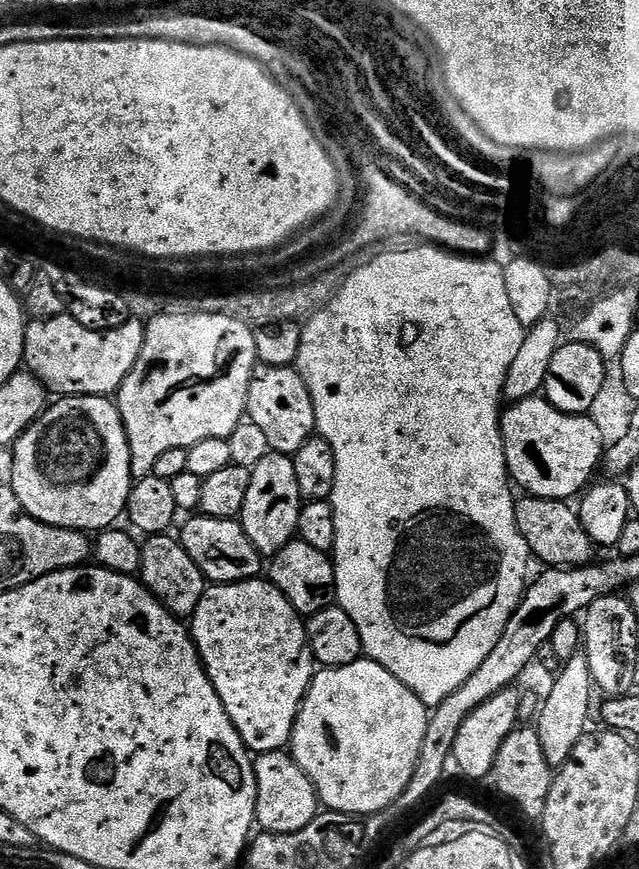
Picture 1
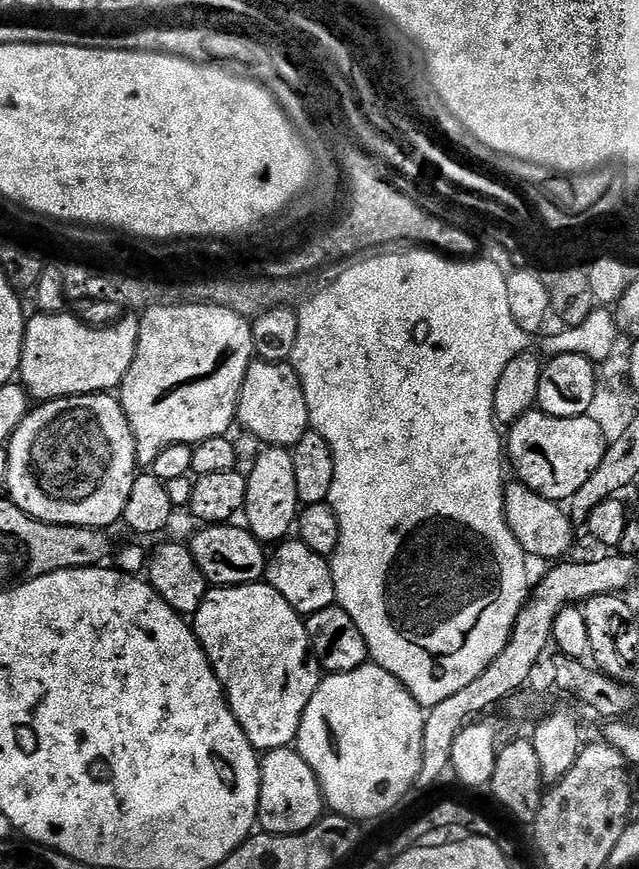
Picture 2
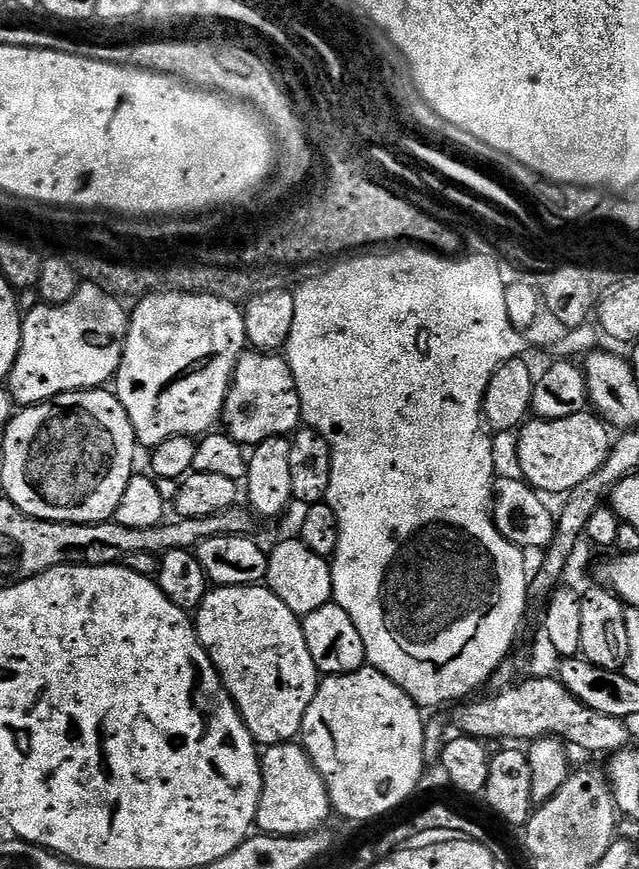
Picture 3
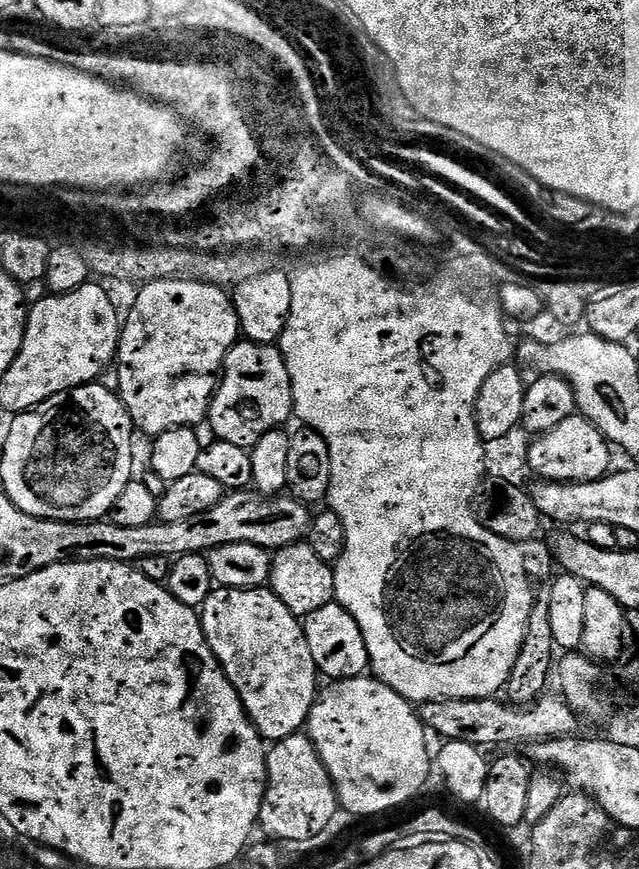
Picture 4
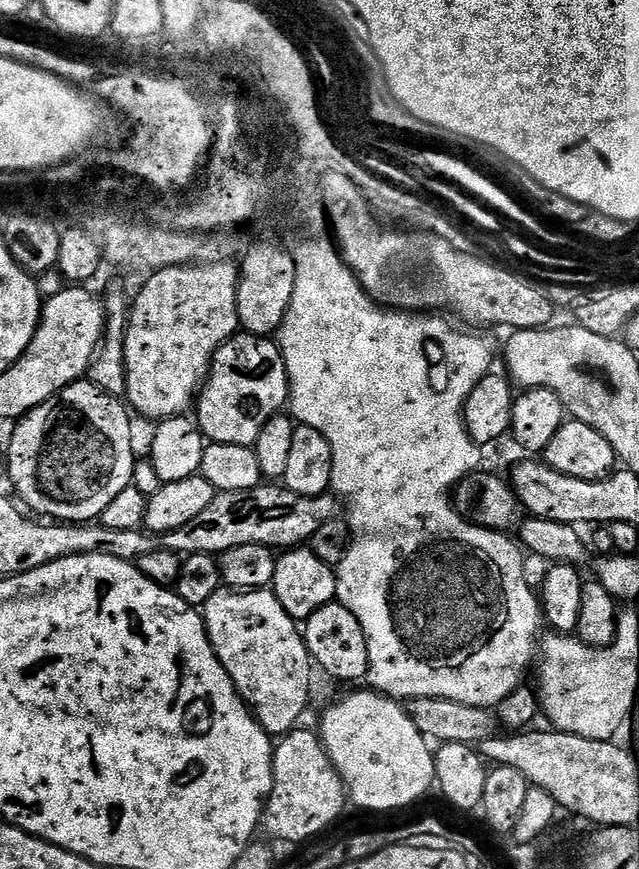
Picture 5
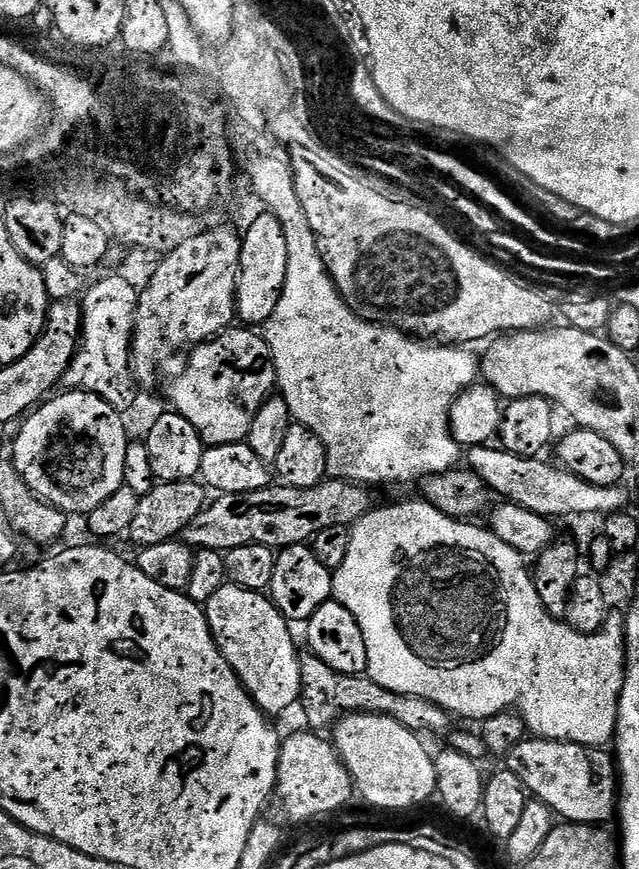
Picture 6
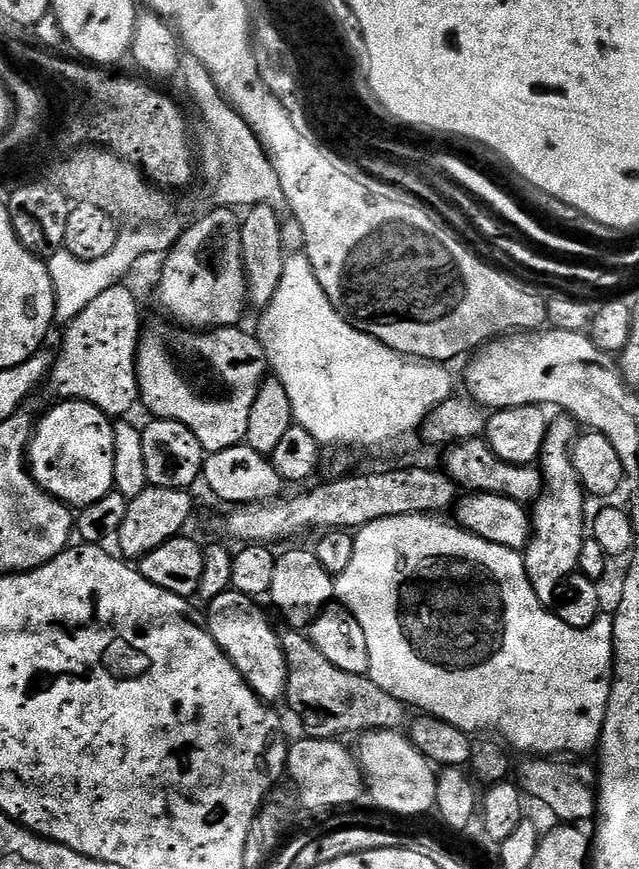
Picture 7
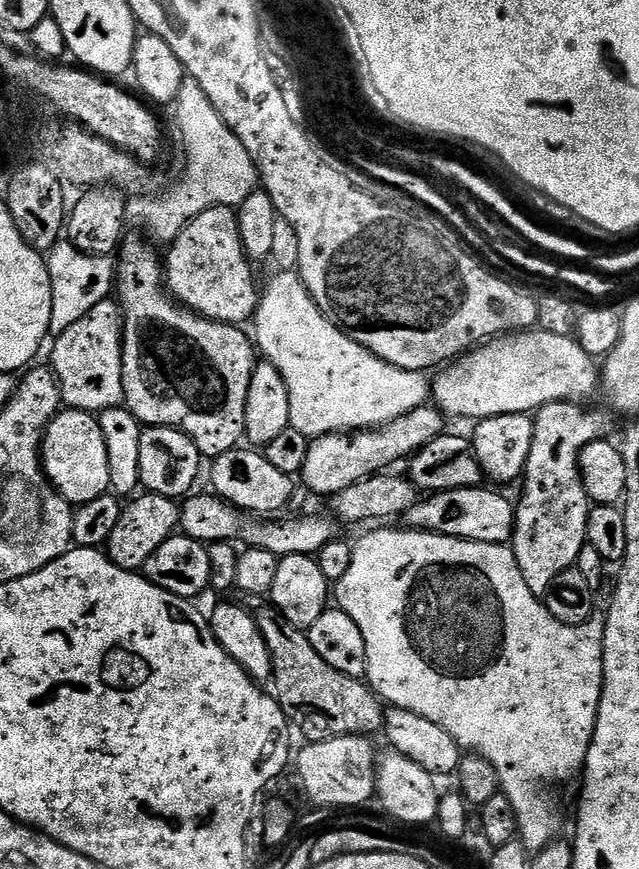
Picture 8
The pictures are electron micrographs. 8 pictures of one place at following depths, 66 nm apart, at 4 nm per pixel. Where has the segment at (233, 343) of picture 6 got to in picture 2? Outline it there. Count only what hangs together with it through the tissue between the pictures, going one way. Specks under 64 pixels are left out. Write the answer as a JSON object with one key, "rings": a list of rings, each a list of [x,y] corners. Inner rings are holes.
{"rings":[[[253,359],[252,365],[246,370],[246,378],[236,403],[236,419],[239,427],[257,436],[264,446],[291,449],[310,431],[306,394],[302,394],[302,382],[291,363]]]}

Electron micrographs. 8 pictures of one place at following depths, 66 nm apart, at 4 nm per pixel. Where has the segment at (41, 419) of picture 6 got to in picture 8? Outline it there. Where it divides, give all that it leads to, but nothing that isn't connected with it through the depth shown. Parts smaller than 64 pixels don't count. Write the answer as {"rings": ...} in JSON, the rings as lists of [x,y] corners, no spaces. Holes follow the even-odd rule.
{"rings":[[[74,408],[57,412],[44,429],[42,463],[52,487],[73,506],[90,502],[109,491],[106,438],[102,438],[102,426],[93,413]]]}

